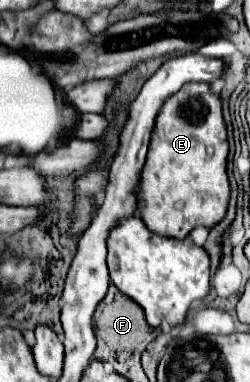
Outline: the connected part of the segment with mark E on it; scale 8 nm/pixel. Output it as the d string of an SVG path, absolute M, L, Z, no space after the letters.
M206 82L184 84L172 94L152 132L152 144L138 186L138 202L144 202L142 220L154 232L168 238L186 238L192 228L214 228L228 210L230 182L226 174L228 134L222 118L222 100Z

